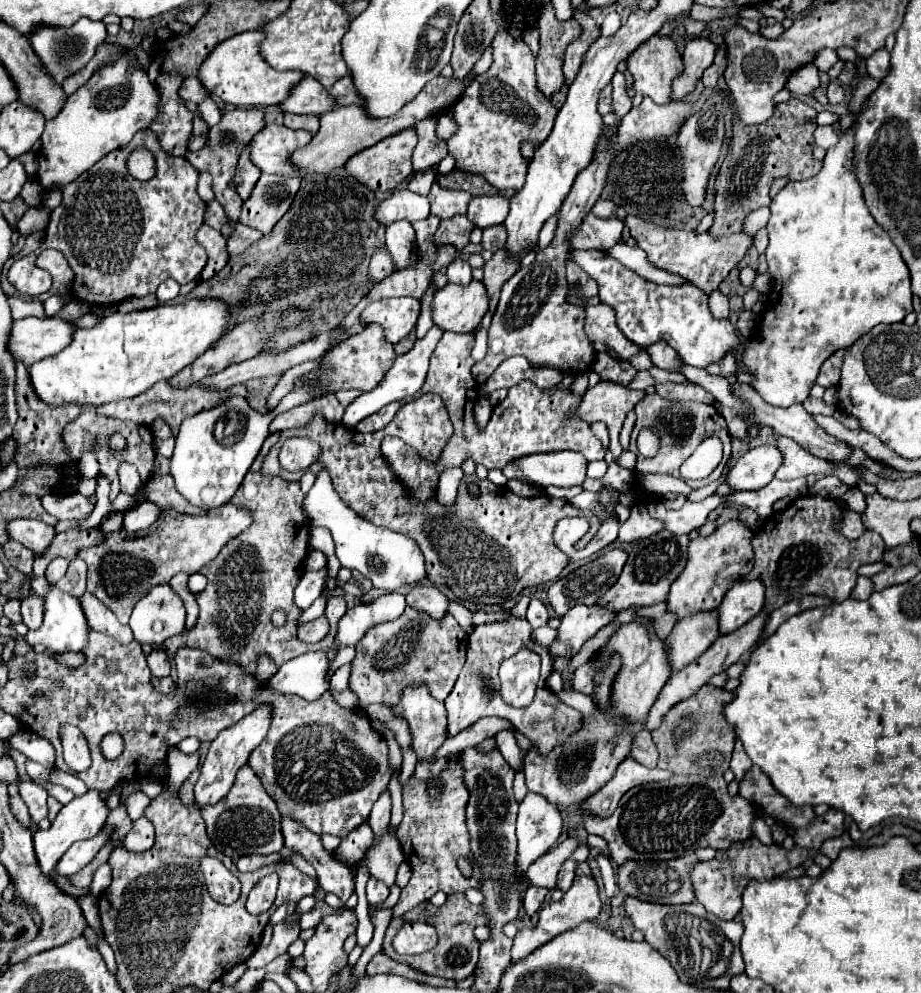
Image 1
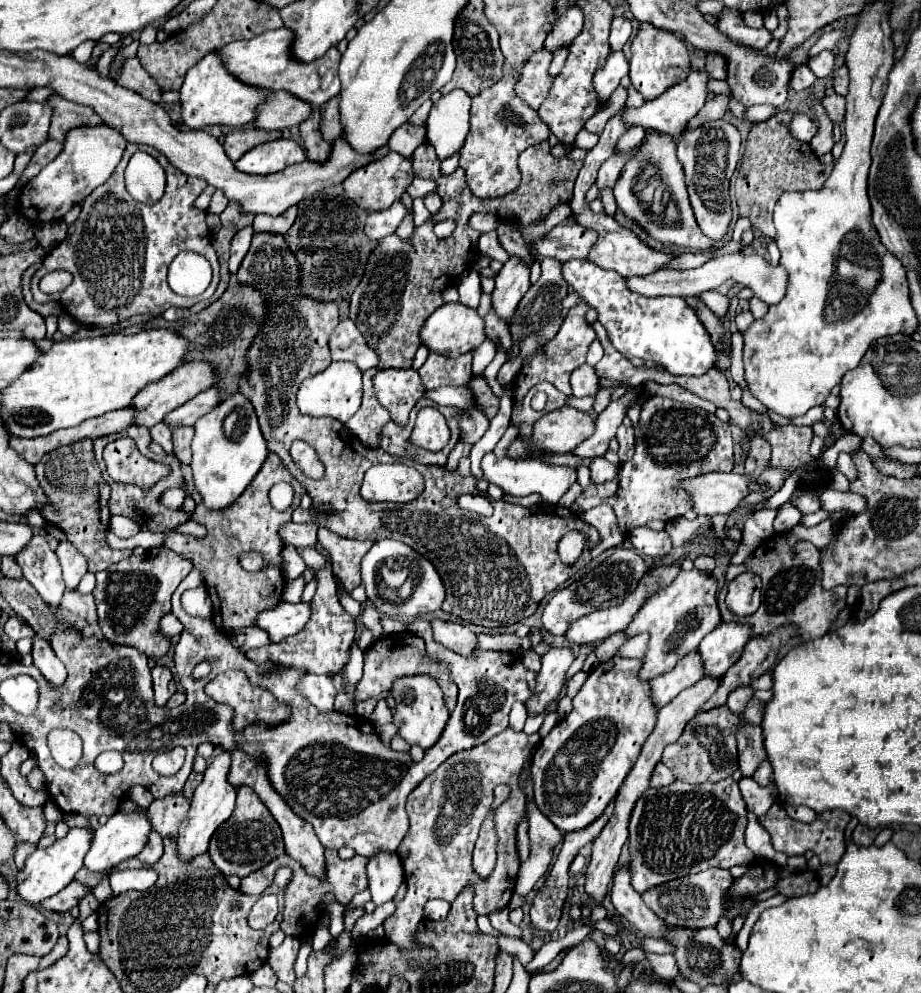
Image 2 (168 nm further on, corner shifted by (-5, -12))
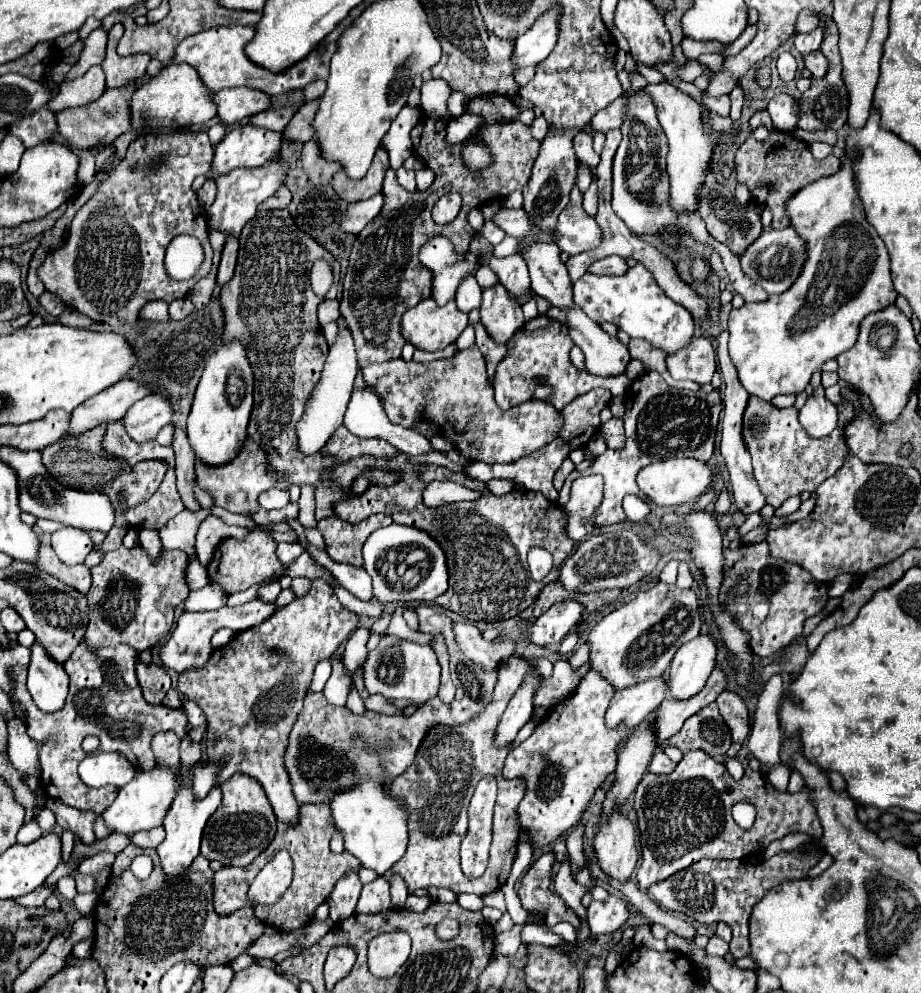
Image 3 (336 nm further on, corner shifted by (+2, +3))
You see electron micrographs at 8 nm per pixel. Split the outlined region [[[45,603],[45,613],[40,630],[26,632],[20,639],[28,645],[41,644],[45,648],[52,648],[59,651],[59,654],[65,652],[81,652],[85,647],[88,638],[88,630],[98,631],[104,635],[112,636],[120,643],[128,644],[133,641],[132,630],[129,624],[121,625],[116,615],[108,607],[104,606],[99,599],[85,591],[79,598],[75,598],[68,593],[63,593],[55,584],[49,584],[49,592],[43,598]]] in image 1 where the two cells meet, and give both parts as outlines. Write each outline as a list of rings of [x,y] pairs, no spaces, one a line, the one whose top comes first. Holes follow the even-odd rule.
[[[49,584],[49,592],[43,598],[45,603],[45,613],[40,630],[26,632],[20,639],[24,640],[28,645],[41,644],[45,648],[52,648],[59,651],[59,654],[65,652],[81,652],[85,647],[88,638],[87,619],[85,619],[84,611],[80,607],[78,598],[68,593],[63,593],[60,588],[56,588],[55,584]]]
[[[88,590],[79,596],[78,601],[80,601],[80,607],[84,611],[87,625],[91,630],[112,636],[123,644],[133,641],[129,624],[121,625],[116,615],[113,615],[112,611],[94,595],[91,595]]]

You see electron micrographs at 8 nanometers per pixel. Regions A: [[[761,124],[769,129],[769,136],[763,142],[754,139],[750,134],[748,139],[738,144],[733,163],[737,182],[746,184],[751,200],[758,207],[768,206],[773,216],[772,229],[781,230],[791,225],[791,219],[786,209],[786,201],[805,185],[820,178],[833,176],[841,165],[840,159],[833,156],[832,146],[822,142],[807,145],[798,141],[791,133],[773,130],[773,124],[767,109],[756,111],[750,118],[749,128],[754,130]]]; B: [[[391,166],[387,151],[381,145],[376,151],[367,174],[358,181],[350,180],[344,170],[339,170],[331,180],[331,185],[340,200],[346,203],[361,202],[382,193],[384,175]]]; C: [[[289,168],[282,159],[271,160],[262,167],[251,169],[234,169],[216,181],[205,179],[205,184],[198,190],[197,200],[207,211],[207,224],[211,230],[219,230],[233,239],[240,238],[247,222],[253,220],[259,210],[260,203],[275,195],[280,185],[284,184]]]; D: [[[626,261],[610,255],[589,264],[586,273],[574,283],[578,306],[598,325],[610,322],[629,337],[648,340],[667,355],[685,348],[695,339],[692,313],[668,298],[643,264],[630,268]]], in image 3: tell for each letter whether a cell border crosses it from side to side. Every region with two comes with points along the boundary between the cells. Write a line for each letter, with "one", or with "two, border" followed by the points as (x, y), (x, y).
A: two, border (809, 145), (809, 151), (818, 159), (823, 159), (830, 154), (832, 155)
B: one
C: two, border (214, 182), (216, 195), (212, 203), (206, 208)
D: two, border (628, 269), (620, 274), (597, 275), (593, 272), (586, 273)

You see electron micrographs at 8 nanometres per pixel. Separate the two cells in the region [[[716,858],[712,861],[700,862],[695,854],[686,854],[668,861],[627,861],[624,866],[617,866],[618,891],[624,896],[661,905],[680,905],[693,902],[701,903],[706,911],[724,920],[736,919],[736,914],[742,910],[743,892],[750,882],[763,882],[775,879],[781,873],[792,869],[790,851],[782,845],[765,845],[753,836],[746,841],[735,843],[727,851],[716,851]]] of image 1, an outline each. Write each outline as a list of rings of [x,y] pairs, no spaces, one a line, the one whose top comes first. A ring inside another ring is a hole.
[[[753,836],[746,841],[735,843],[727,851],[716,851],[716,858],[712,861],[704,861],[697,863],[691,872],[691,879],[695,887],[695,902],[701,903],[706,911],[713,913],[716,917],[724,920],[736,919],[736,914],[742,910],[743,892],[750,882],[763,882],[775,879],[781,873],[785,873],[788,869],[792,869],[792,861],[790,861],[790,851],[782,847],[782,845],[765,845],[759,839]]]
[[[686,854],[668,861],[627,861],[617,866],[618,891],[624,896],[661,905],[680,905],[695,902],[695,887],[691,879],[693,867],[700,861],[695,854]]]

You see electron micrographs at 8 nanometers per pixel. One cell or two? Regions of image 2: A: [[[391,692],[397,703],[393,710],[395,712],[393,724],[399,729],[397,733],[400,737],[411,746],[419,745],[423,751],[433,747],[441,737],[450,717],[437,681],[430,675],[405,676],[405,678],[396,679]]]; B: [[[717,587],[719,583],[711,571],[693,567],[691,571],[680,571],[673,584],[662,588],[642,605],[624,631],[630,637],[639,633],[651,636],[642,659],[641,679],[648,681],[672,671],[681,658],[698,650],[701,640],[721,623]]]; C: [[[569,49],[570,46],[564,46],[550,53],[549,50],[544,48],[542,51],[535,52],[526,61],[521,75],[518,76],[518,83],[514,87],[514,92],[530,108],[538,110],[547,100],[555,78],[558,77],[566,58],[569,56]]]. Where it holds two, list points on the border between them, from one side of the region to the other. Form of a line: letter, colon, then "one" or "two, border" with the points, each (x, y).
A: one
B: one
C: two, border (552, 53), (549, 73), (556, 77)

